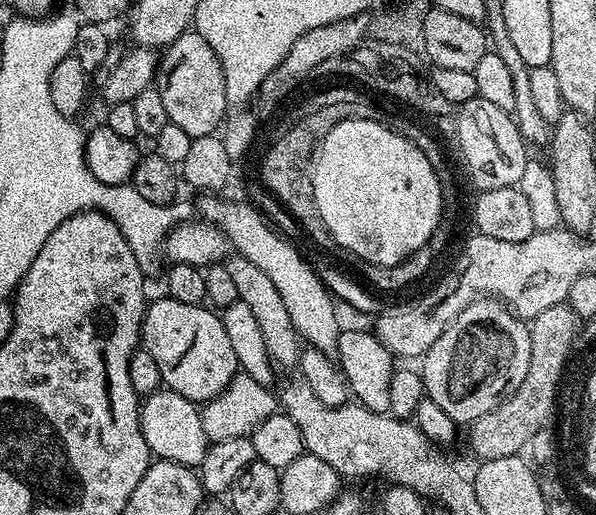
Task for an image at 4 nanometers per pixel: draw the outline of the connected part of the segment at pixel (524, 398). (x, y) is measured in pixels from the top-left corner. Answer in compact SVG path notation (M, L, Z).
M530 349L530 369L526 369L526 377L522 377L522 385L513 395L509 395L504 402L499 403L490 413L482 418L474 420L467 428L468 443L472 451L477 455L477 460L497 459L498 457L510 457L521 454L529 446L531 438L539 430L549 426L548 418L552 410L556 411L556 390L562 386L562 380L554 375L556 365L550 365L544 357L544 363L540 361L542 353Z

